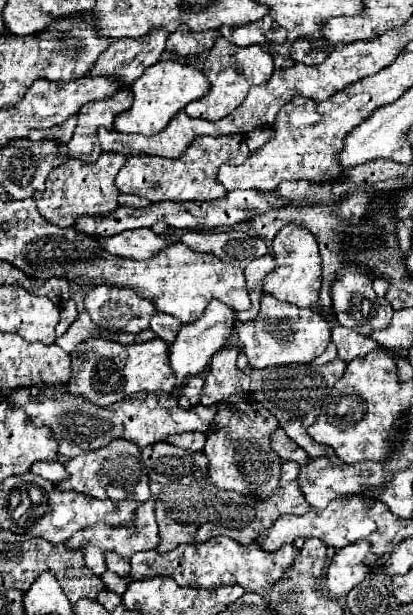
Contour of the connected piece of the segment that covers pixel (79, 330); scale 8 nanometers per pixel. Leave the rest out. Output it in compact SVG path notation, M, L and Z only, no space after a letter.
M83 311L83 313L77 315L77 319L73 321L73 325L67 329L67 333L57 338L55 343L59 345L65 353L71 353L79 341L89 339L89 337L99 337L99 335L101 335L103 339L109 339L109 341L115 341L115 339L119 341L119 339L121 339L121 343L131 343L131 339L133 339L133 333L121 333L119 337L117 337L117 333L111 333L111 331L103 331L103 333L101 333L101 329L99 329L97 325L93 325L89 313Z

